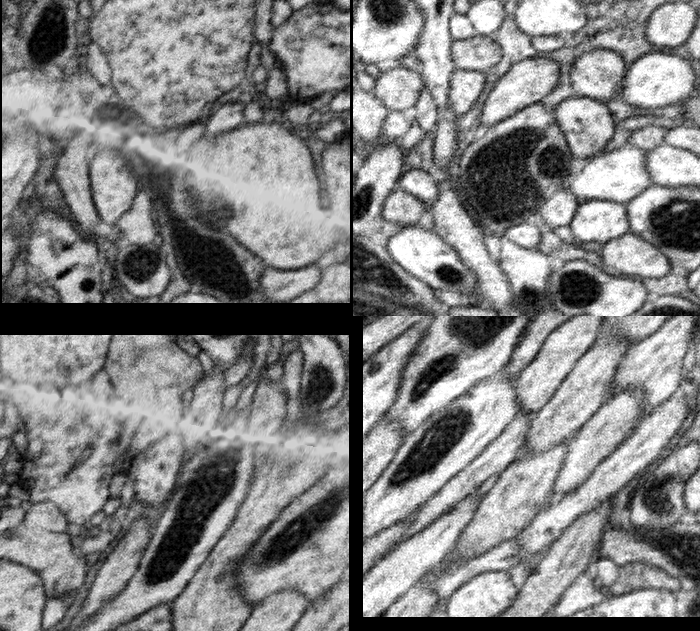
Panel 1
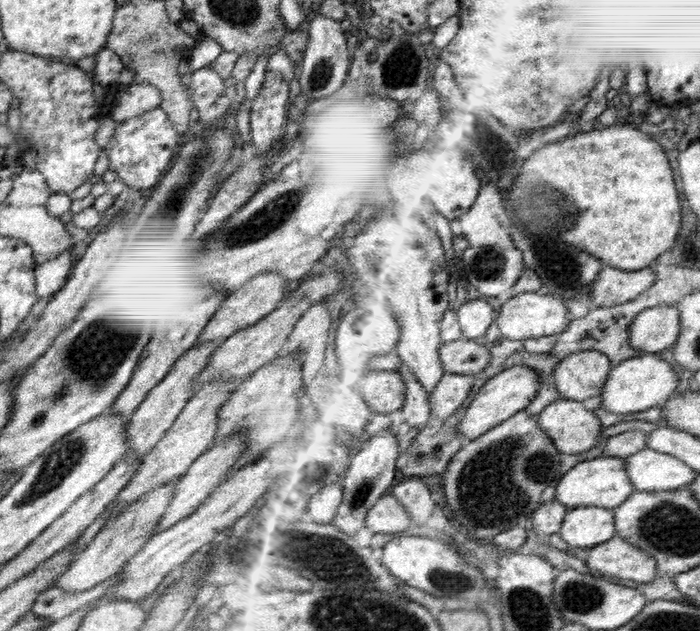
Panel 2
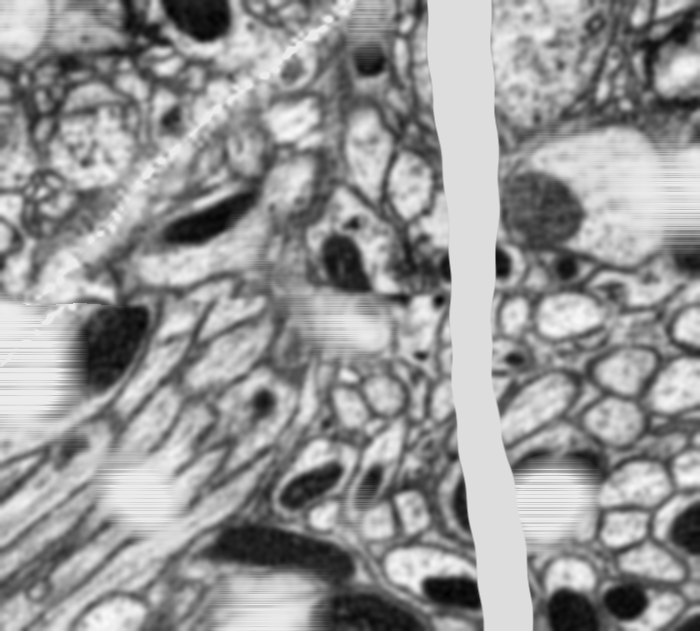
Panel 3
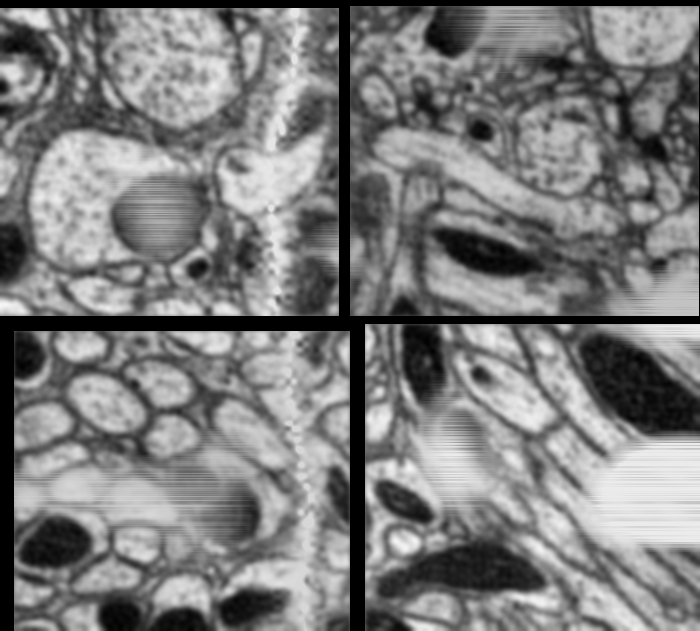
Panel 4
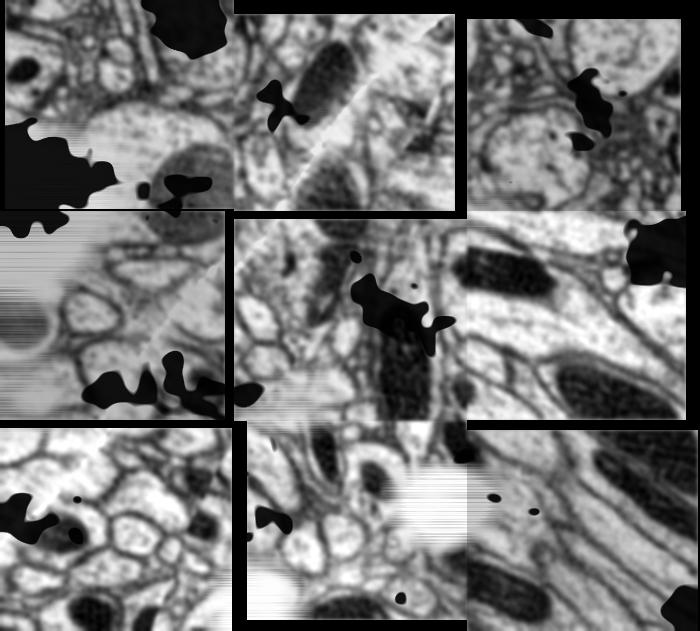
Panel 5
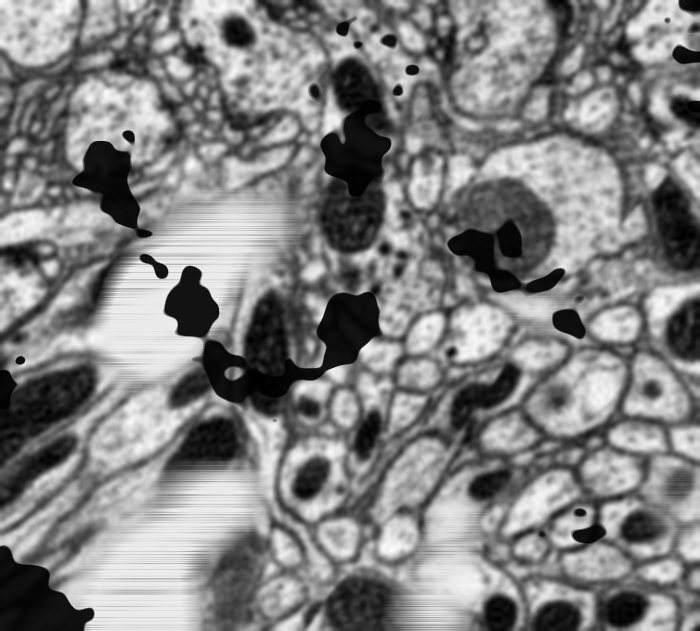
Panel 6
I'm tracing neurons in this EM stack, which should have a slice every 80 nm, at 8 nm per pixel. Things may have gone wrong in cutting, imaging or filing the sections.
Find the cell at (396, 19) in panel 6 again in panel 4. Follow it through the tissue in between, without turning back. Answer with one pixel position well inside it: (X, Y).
(250, 44)

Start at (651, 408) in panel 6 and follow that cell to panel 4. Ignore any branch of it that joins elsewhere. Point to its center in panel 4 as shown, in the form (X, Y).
(33, 427)

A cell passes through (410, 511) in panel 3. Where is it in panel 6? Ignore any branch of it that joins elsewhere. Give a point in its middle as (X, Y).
(400, 534)

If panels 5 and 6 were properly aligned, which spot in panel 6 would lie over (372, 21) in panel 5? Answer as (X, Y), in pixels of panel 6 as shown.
(319, 42)

